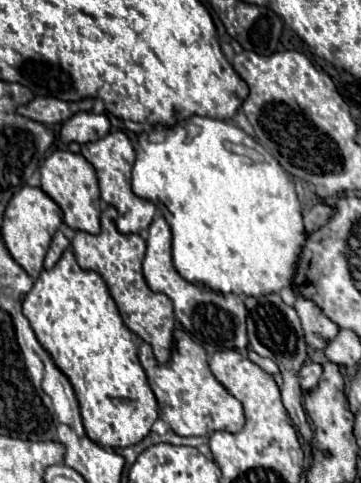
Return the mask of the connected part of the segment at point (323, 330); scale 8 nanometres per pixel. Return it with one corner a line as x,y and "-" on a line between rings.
300,295
294,309
300,317
308,347
324,349
328,345
328,341
332,341
338,335
340,327
334,321
330,321
312,299

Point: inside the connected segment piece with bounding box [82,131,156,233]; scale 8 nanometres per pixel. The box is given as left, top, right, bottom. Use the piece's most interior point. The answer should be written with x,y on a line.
112,156

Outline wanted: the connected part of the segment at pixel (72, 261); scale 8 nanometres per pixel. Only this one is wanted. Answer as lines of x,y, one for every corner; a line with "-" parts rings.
66,249
52,269
40,273
22,301
22,311
42,347
70,379
80,403
80,415
88,437
100,447
112,449
124,449
142,441
150,433
152,423
158,419
158,403
138,361
138,335
124,325
104,279
96,271
80,271
74,253

